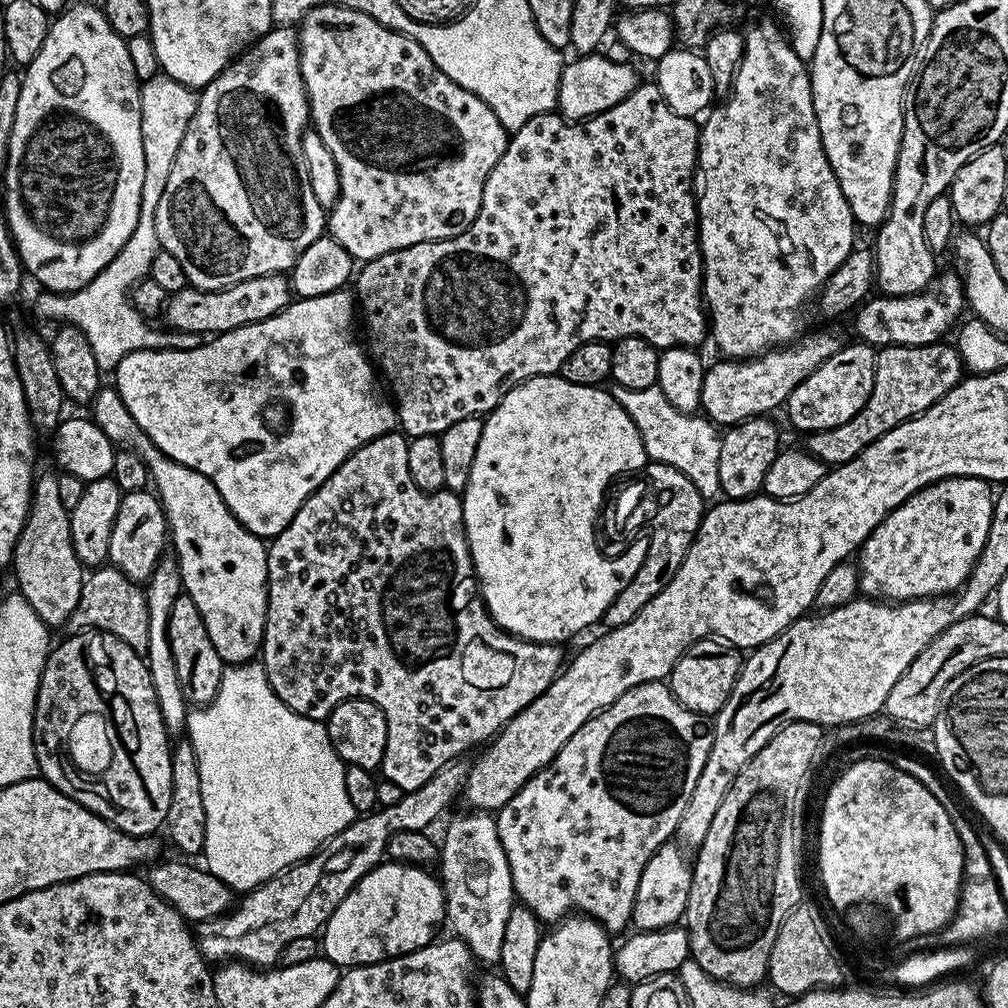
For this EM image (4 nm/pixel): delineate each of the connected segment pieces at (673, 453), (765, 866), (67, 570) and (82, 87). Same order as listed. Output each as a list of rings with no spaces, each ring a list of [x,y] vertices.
[[[613,385],[610,391],[613,398],[635,422],[643,440],[643,448],[651,461],[682,470],[706,500],[715,499],[721,493],[718,482],[721,433],[717,425],[707,417],[674,409],[657,385],[650,386],[646,390],[626,390],[624,387]]]
[[[796,720],[788,724],[734,778],[726,798],[722,798],[722,806],[718,806],[718,814],[714,814],[714,822],[710,822],[710,830],[706,833],[706,842],[702,842],[700,848],[695,849],[694,863],[692,865],[692,881],[690,882],[690,898],[688,899],[688,910],[686,913],[686,927],[688,929],[688,946],[691,959],[706,970],[714,979],[721,984],[733,984],[735,988],[756,988],[765,983],[768,975],[768,963],[770,962],[770,950],[774,950],[774,938],[778,938],[778,926],[790,914],[790,910],[796,904],[801,903],[800,896],[800,855],[804,852],[804,807],[808,804],[808,791],[812,788],[812,767],[816,764],[816,756],[821,755],[820,743],[824,737],[825,729],[814,722]]]
[[[56,472],[35,473],[32,500],[16,539],[10,565],[10,572],[16,575],[15,591],[30,602],[30,610],[42,618],[49,630],[63,629],[67,625],[70,614],[74,614],[74,606],[78,606],[86,579],[85,565],[74,554],[74,544],[70,538],[69,510],[62,506],[58,498],[58,480]]]
[[[76,4],[64,9],[49,23],[48,33],[46,34],[46,42],[42,42],[42,50],[38,50],[38,54],[34,58],[34,62],[30,62],[26,66],[20,82],[20,93],[18,94],[18,114],[14,114],[14,130],[10,134],[10,144],[8,146],[8,156],[2,162],[4,168],[4,209],[2,215],[7,220],[8,229],[11,232],[11,238],[16,246],[16,253],[20,256],[23,264],[23,271],[33,276],[41,285],[41,289],[50,292],[77,292],[79,288],[85,288],[90,281],[96,277],[111,262],[114,254],[118,254],[118,250],[122,250],[122,246],[126,246],[126,238],[130,238],[130,234],[134,232],[134,226],[138,224],[138,214],[140,213],[140,202],[142,200],[142,178],[146,176],[146,158],[142,154],[142,126],[140,125],[140,85],[141,81],[137,80],[134,74],[134,66],[130,62],[130,50],[128,49],[127,40],[123,40],[116,31],[110,26],[110,22],[106,22],[103,11],[99,7],[96,8],[92,4]]]

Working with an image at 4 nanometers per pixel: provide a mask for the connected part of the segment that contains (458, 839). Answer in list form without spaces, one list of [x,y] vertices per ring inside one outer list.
[[[479,810],[465,811],[465,816],[456,816],[448,824],[444,832],[444,844],[438,848],[439,879],[444,886],[444,911],[447,923],[452,923],[455,935],[472,952],[477,961],[484,964],[499,965],[502,954],[502,934],[506,931],[506,918],[510,918],[510,910],[514,906],[512,891],[512,875],[506,862],[506,850],[502,850],[502,842],[498,838],[498,826],[493,813]]]

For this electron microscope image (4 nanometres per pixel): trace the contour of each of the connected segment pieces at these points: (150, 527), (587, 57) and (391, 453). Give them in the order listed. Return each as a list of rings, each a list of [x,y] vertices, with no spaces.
[[[145,487],[133,492],[125,492],[118,502],[118,514],[114,518],[114,530],[110,530],[110,550],[108,551],[107,563],[113,568],[122,569],[131,580],[146,582],[156,569],[157,562],[162,558],[160,550],[164,544],[166,546],[168,535],[168,519],[164,516],[164,507],[160,505],[160,498],[155,491]]]
[[[580,54],[572,59],[576,60],[569,59],[560,72],[556,99],[558,111],[566,120],[579,122],[602,114],[618,106],[618,102],[625,100],[642,83],[642,77],[632,69],[631,63],[609,60],[604,54]]]
[[[396,430],[366,442],[361,448],[351,452],[338,466],[338,470],[334,470],[334,474],[330,474],[330,478],[326,478],[322,486],[318,486],[318,490],[314,490],[305,498],[298,514],[290,518],[286,530],[271,537],[267,545],[268,605],[262,645],[262,663],[266,678],[274,694],[278,694],[278,698],[290,710],[311,720],[324,722],[332,713],[332,705],[349,698],[369,700],[380,707],[386,718],[386,754],[382,758],[379,771],[383,779],[394,782],[405,793],[418,790],[418,786],[430,782],[434,774],[442,770],[442,766],[463,757],[463,752],[471,744],[483,745],[491,741],[509,720],[514,719],[526,706],[530,706],[534,698],[541,696],[555,682],[566,660],[557,645],[535,644],[533,640],[511,636],[493,622],[488,614],[488,607],[484,605],[484,598],[480,595],[480,585],[464,533],[463,499],[457,493],[447,490],[418,490],[406,466],[407,449],[408,440]]]

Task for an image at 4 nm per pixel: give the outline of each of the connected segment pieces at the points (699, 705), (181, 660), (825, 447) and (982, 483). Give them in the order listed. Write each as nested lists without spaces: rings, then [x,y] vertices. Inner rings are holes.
[[[719,638],[697,640],[680,655],[670,677],[672,693],[692,712],[715,714],[730,698],[730,690],[734,690],[734,682],[740,677],[742,652]]]
[[[181,594],[174,602],[174,610],[170,610],[168,638],[170,654],[174,656],[174,670],[178,670],[178,682],[184,688],[189,705],[203,706],[210,703],[218,694],[226,665],[218,650],[214,650],[210,634],[206,634],[206,622],[202,622],[202,614],[198,614],[194,598],[187,594]]]
[[[937,342],[926,346],[898,346],[885,344],[876,353],[874,366],[874,390],[870,398],[850,422],[834,426],[830,430],[810,432],[803,437],[803,447],[825,466],[835,466],[858,458],[866,446],[878,442],[882,434],[890,434],[894,426],[915,416],[921,416],[934,402],[938,402],[954,385],[966,375],[964,359],[960,352],[948,342]]]
[[[951,476],[945,480],[934,482],[922,490],[918,490],[902,506],[898,506],[888,515],[884,521],[872,531],[866,538],[866,542],[858,549],[858,569],[859,569],[859,591],[865,597],[883,600],[885,602],[903,602],[905,600],[927,600],[934,596],[946,596],[955,594],[963,588],[968,581],[968,576],[972,572],[972,567],[976,564],[976,559],[980,557],[980,552],[984,549],[984,543],[988,541],[988,531],[992,521],[992,506],[994,503],[994,488],[987,480],[979,480],[973,476]]]

